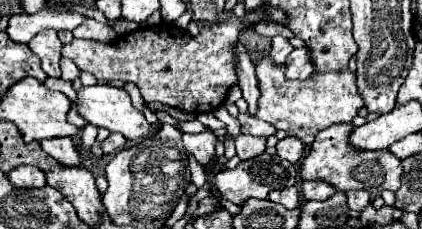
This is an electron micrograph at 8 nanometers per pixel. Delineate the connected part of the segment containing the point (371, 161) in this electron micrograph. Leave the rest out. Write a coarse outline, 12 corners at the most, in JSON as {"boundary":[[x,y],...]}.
{"boundary":[[352,124],[322,130],[302,180],[396,192],[402,160],[348,144]]}

